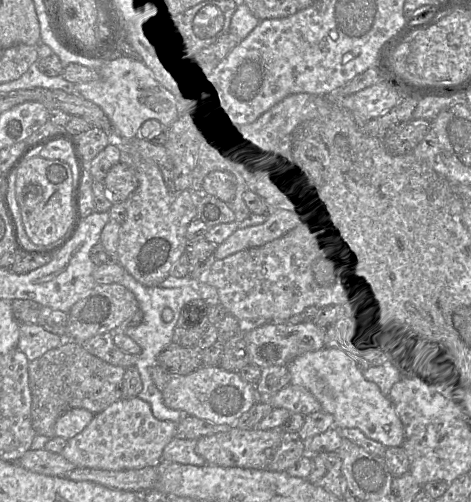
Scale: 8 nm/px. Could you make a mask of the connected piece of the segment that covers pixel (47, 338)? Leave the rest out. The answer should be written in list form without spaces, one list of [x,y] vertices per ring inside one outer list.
[[[20,324],[17,349],[33,361],[51,349],[57,348],[66,340],[64,337],[48,332],[39,324]]]

